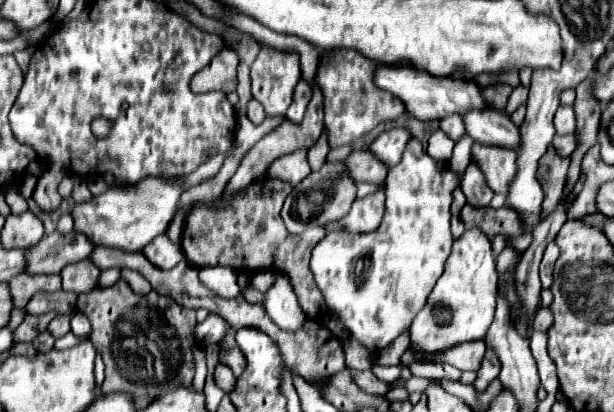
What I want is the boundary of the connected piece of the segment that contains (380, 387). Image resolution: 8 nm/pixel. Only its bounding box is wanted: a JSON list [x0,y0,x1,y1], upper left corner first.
[350,369,390,395]

